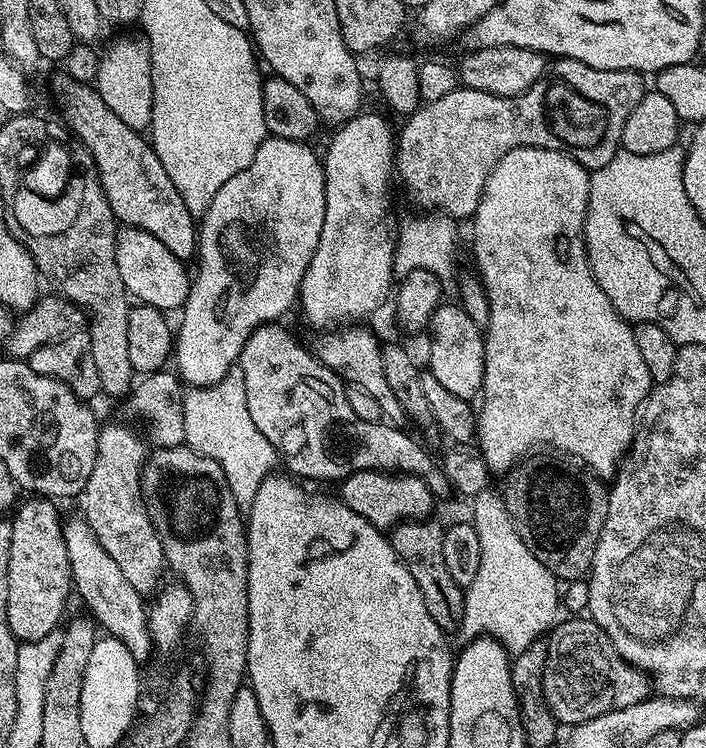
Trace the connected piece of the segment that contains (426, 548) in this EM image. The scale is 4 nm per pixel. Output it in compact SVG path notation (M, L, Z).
M436 518L427 520L405 520L403 524L391 529L392 549L400 556L400 561L407 564L414 582L418 582L418 590L422 590L422 602L426 602L426 610L430 610L430 618L438 622L438 626L446 634L452 634L460 627L463 618L464 593L458 582L454 582L454 574L446 570L444 561L445 525L440 525Z

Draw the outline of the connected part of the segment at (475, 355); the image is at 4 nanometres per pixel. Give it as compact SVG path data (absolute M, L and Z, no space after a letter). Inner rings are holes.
M441 303L430 316L430 333L432 341L428 344L427 371L432 372L443 389L450 390L458 398L466 401L479 393L484 386L484 338L485 333L466 314L459 303Z

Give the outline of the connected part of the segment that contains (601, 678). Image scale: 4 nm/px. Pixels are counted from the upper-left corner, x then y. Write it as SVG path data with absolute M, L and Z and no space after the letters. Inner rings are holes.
M591 618L583 619L561 619L546 640L545 700L554 718L564 726L581 724L610 710L622 710L622 706L637 704L650 695L648 673L627 664L614 650L606 630L599 628Z

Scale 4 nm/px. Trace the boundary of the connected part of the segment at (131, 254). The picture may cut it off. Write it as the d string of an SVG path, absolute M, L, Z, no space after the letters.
M137 228L123 229L117 235L115 261L118 262L118 274L122 277L123 286L133 299L163 312L183 307L189 294L191 277L186 274L185 263L171 254L158 238Z

